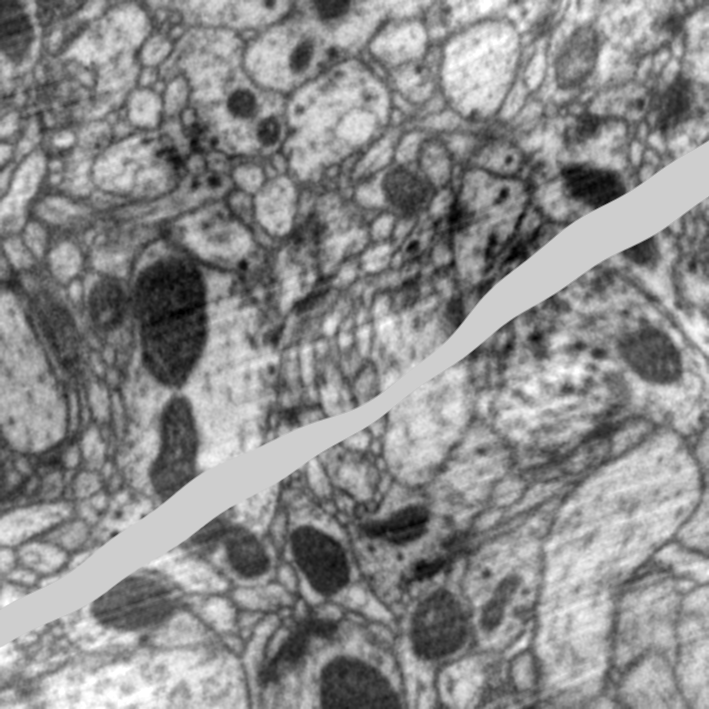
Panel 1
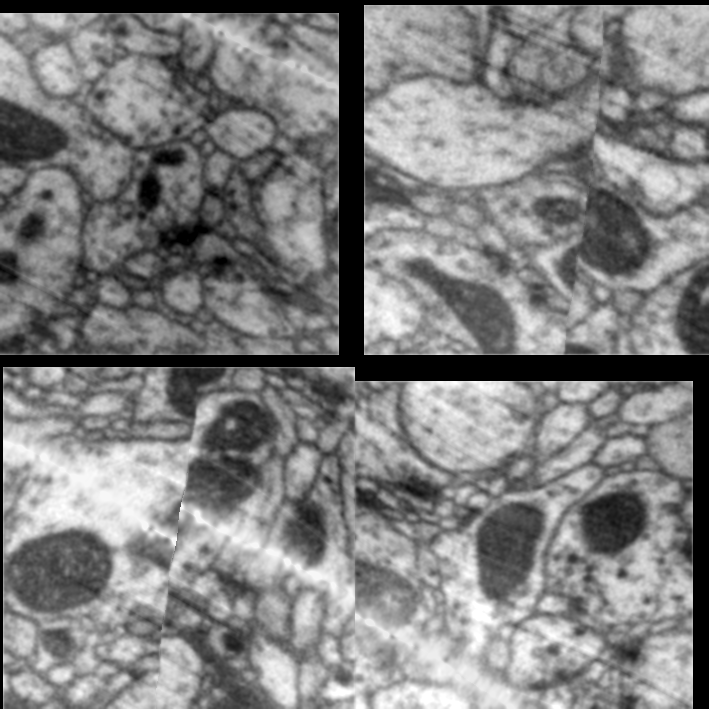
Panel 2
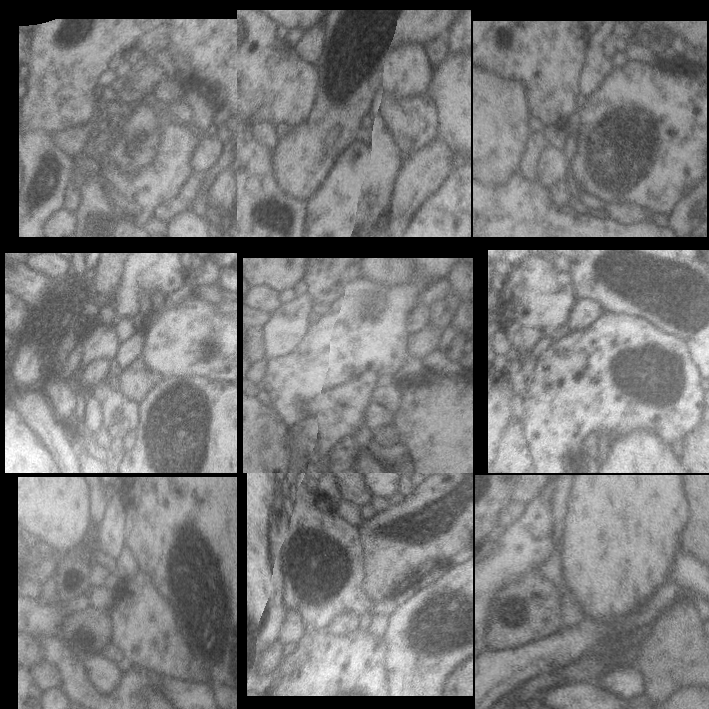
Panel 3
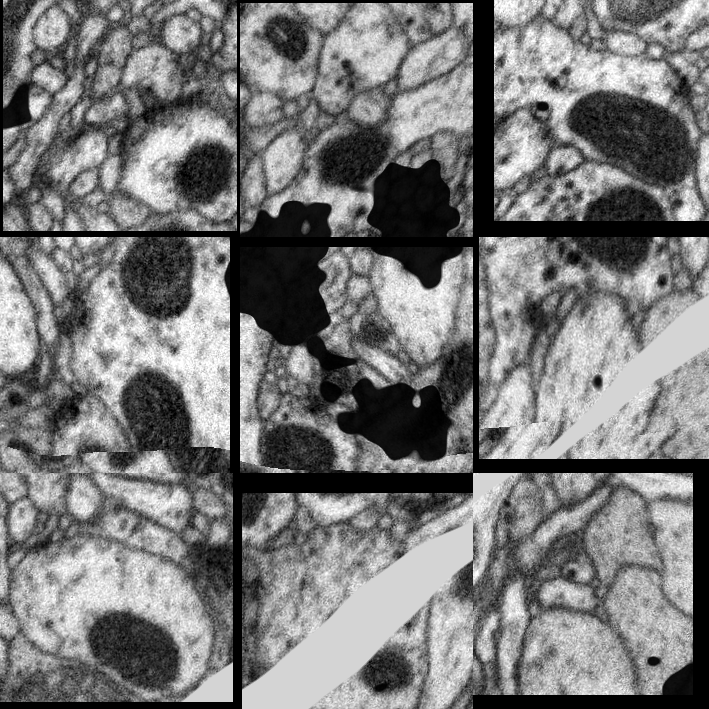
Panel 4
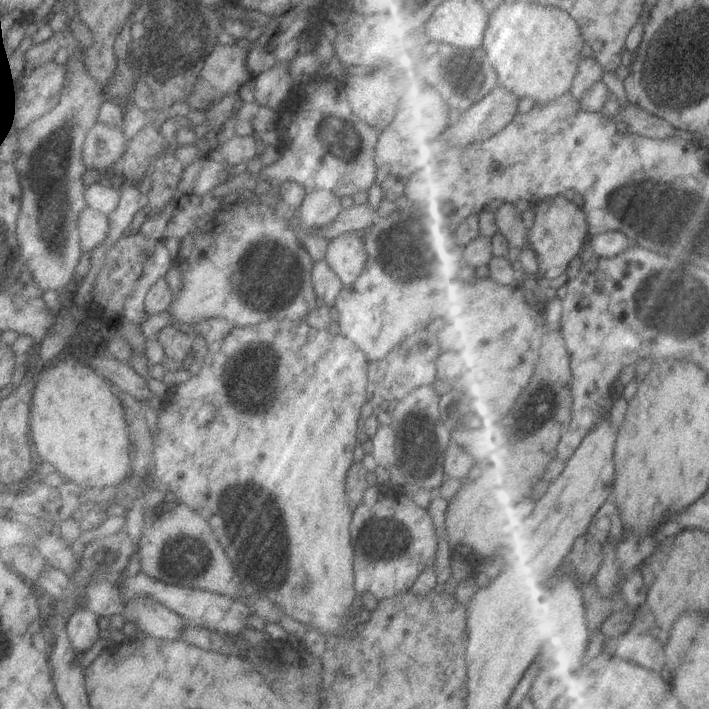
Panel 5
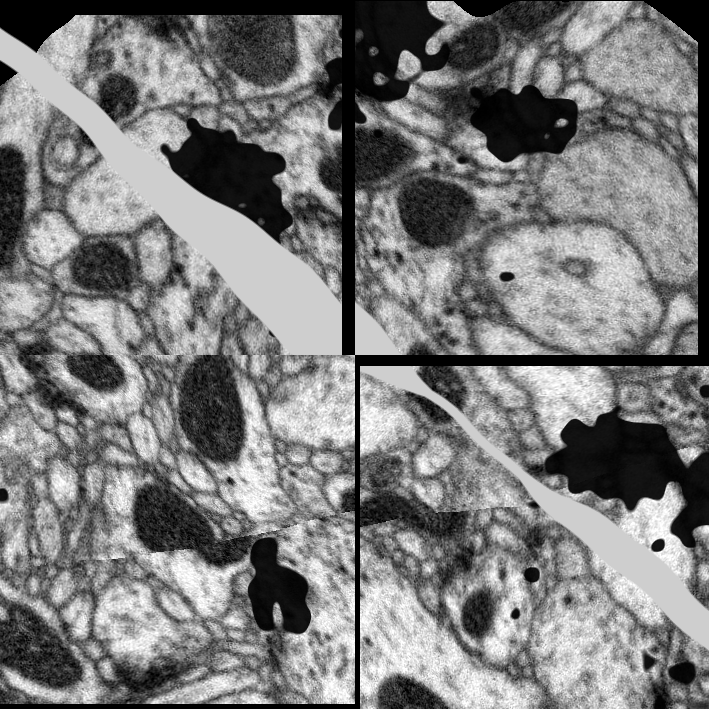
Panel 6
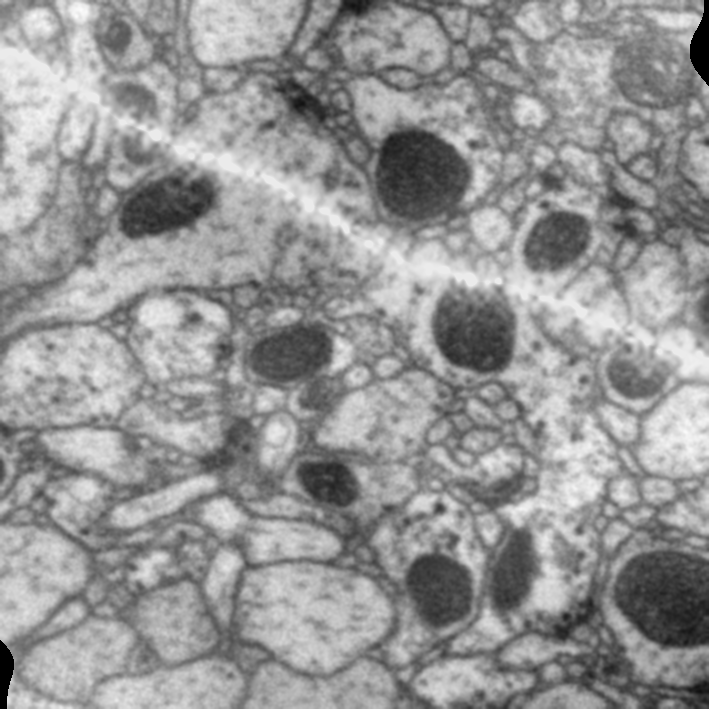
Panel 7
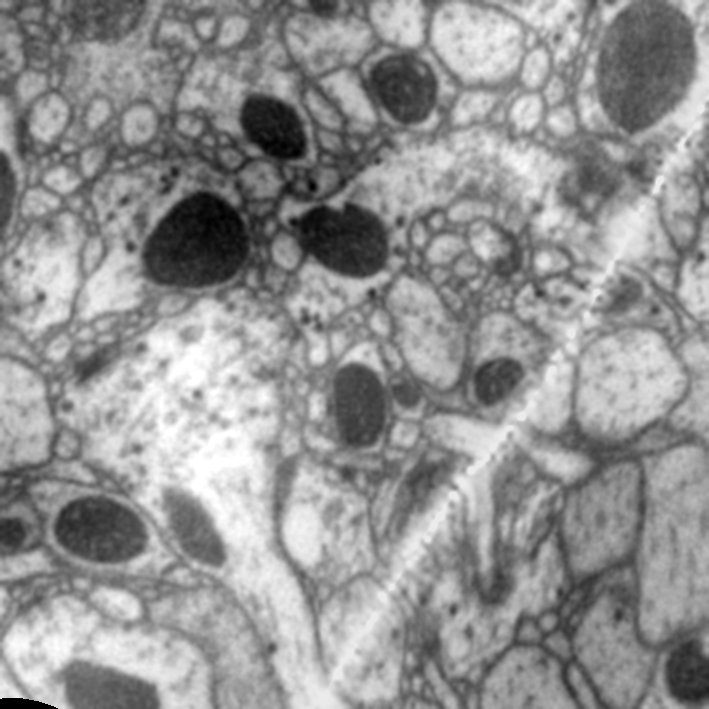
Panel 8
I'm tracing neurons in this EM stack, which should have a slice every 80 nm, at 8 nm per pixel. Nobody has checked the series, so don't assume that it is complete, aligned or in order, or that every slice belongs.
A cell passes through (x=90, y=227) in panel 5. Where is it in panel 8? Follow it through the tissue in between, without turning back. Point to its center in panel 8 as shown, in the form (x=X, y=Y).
(x=39, y=201)

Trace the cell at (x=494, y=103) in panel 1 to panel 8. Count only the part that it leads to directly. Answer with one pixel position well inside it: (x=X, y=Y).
(x=483, y=49)

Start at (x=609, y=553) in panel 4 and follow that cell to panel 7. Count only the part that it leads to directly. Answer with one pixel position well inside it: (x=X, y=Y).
(x=173, y=620)

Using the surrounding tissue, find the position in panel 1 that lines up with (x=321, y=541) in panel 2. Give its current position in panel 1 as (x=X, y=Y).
(x=124, y=621)

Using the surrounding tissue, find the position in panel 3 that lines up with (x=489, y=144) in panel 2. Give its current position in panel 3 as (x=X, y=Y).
(x=611, y=566)

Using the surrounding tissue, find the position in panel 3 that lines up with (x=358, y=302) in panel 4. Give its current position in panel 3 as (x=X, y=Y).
(x=379, y=434)

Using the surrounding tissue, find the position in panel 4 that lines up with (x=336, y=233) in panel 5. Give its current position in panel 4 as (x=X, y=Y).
(x=271, y=137)

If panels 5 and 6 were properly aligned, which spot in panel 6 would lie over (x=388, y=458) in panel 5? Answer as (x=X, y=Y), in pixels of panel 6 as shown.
(x=428, y=546)

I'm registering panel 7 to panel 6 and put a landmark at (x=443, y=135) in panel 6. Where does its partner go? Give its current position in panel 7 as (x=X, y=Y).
(x=483, y=669)

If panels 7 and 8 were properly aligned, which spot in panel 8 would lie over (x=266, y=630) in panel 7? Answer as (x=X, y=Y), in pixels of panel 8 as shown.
(x=635, y=425)

